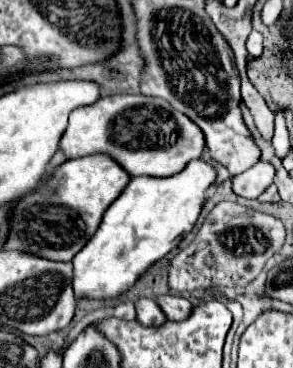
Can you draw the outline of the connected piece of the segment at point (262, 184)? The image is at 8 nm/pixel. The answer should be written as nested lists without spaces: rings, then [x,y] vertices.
[[[255,163],[251,169],[231,177],[233,191],[245,199],[257,199],[271,183],[273,183],[275,169],[269,163]]]

